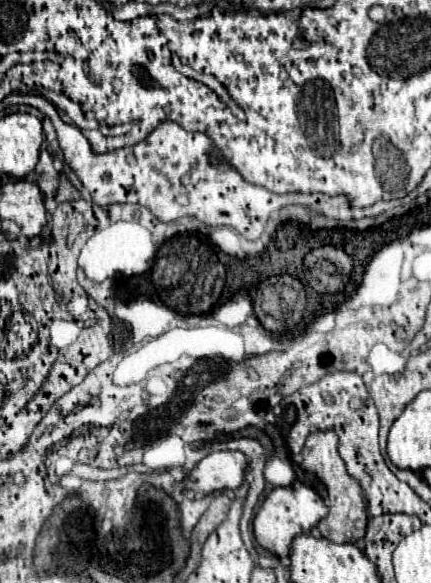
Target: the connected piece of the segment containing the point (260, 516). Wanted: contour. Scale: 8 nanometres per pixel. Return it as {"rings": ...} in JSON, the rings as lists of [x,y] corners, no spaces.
{"rings":[[[294,480],[292,486],[284,486],[284,488],[274,488],[266,500],[262,502],[260,510],[256,512],[254,518],[254,534],[256,534],[256,542],[270,550],[272,554],[276,554],[280,558],[282,564],[288,564],[288,556],[290,556],[290,544],[298,534],[306,532],[306,526],[316,526],[324,516],[328,514],[328,508],[324,504],[324,500],[308,486],[304,486],[302,482]]]}

